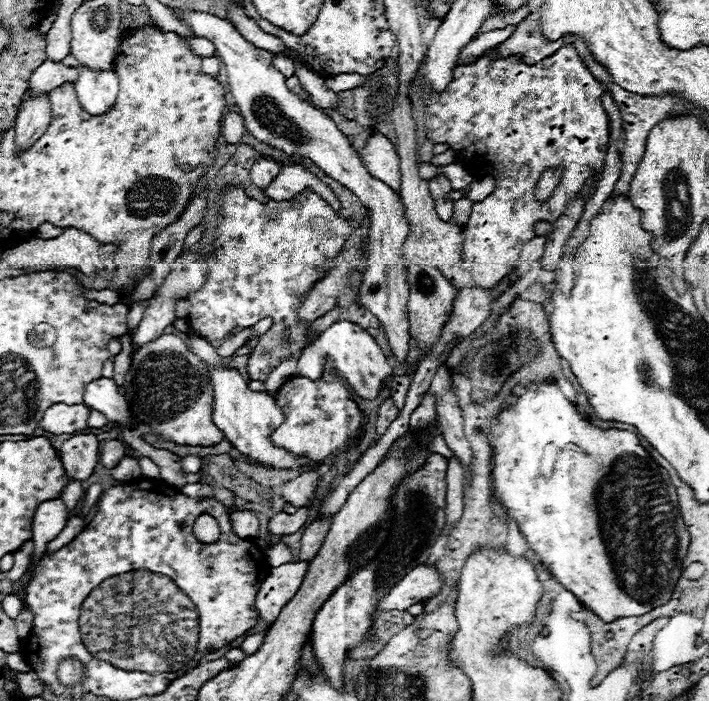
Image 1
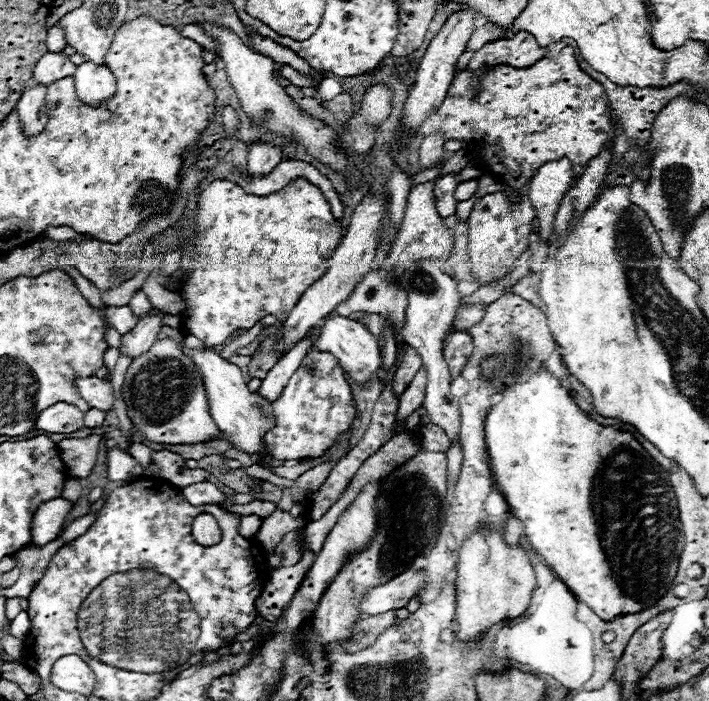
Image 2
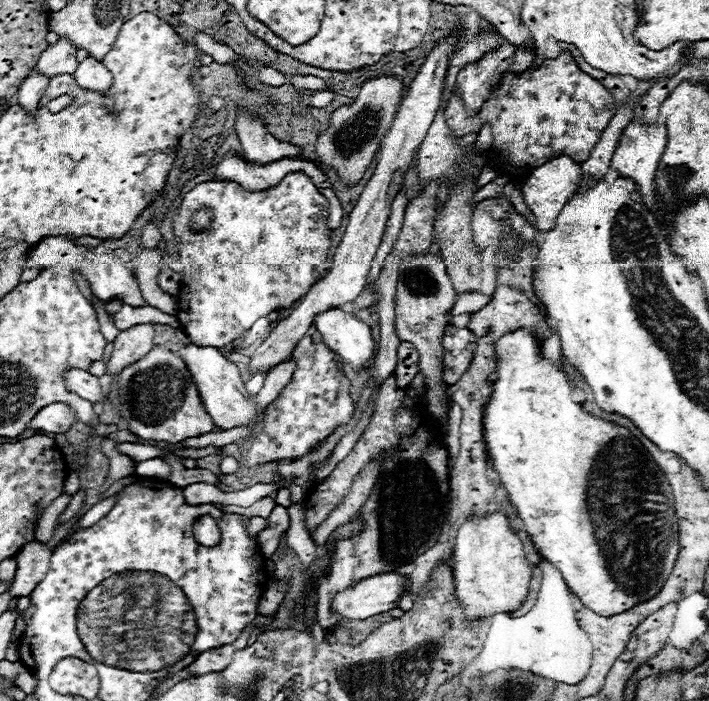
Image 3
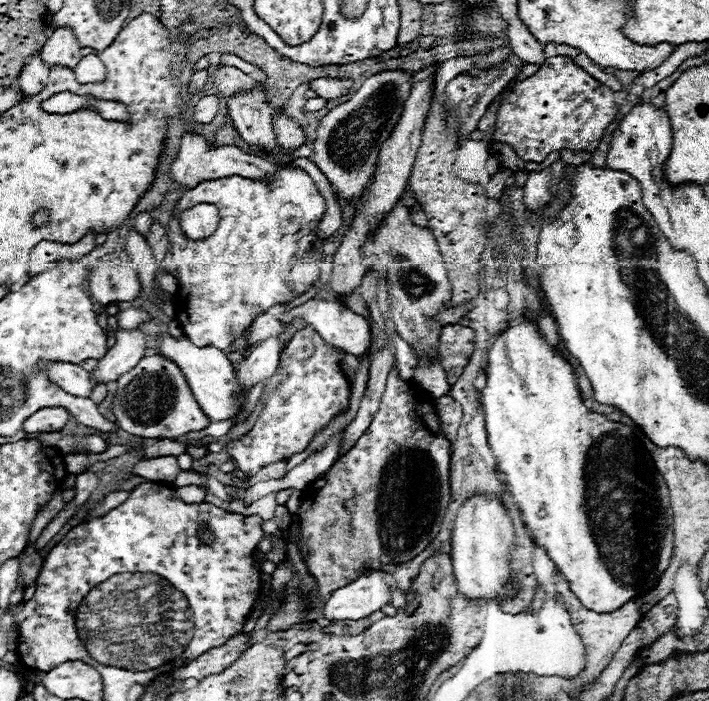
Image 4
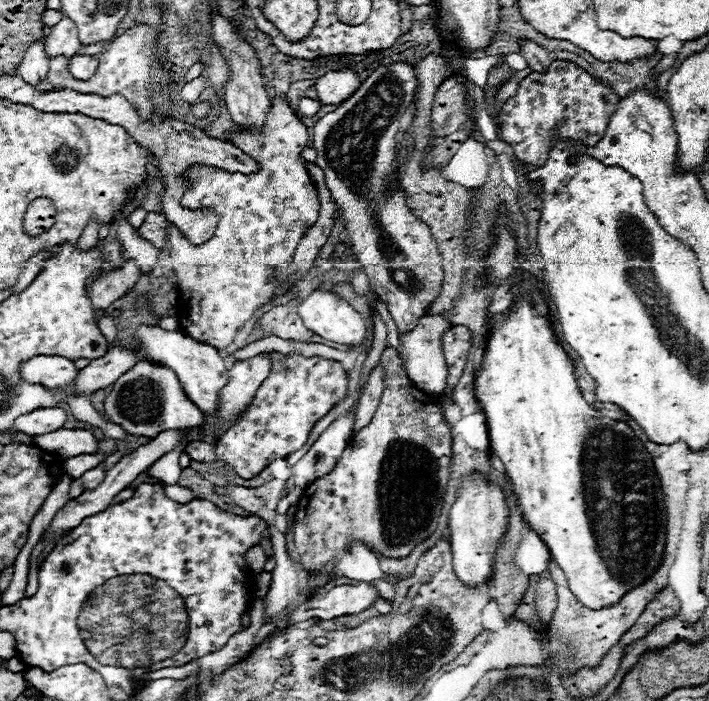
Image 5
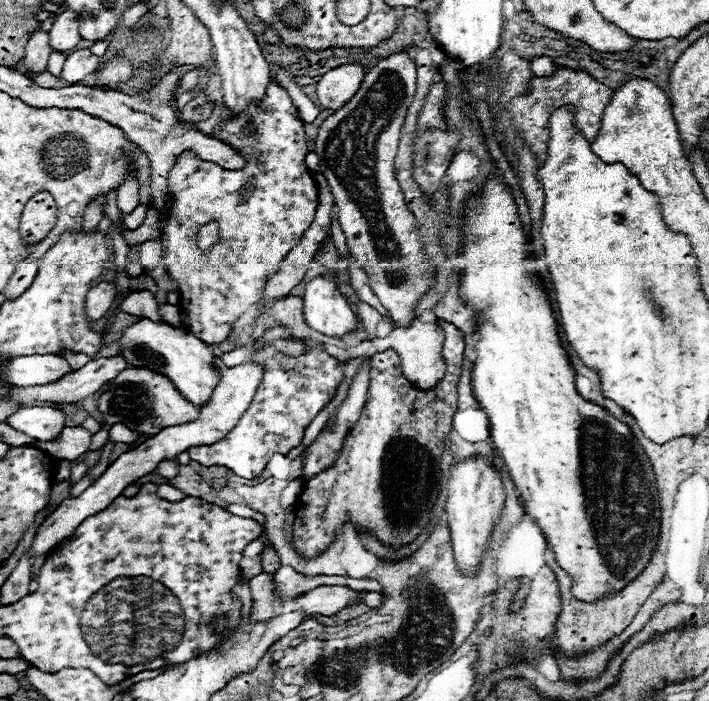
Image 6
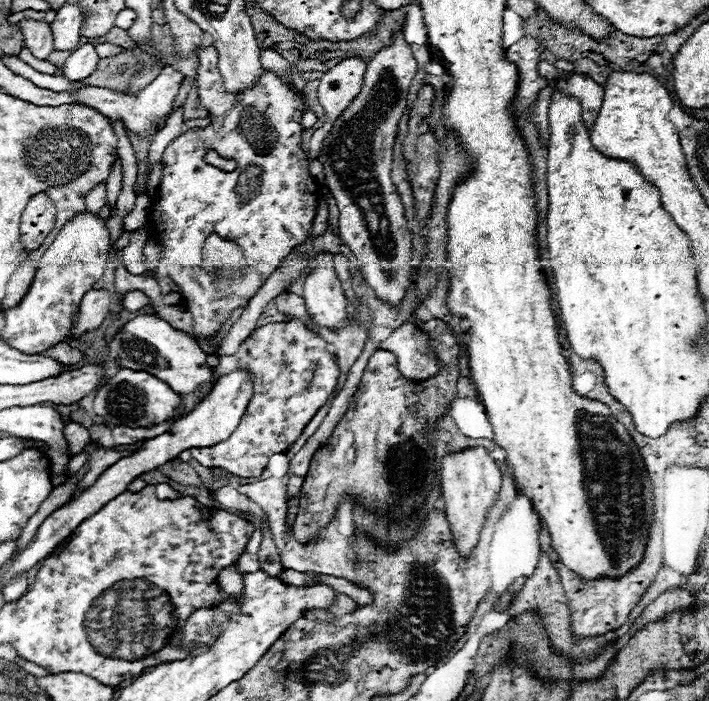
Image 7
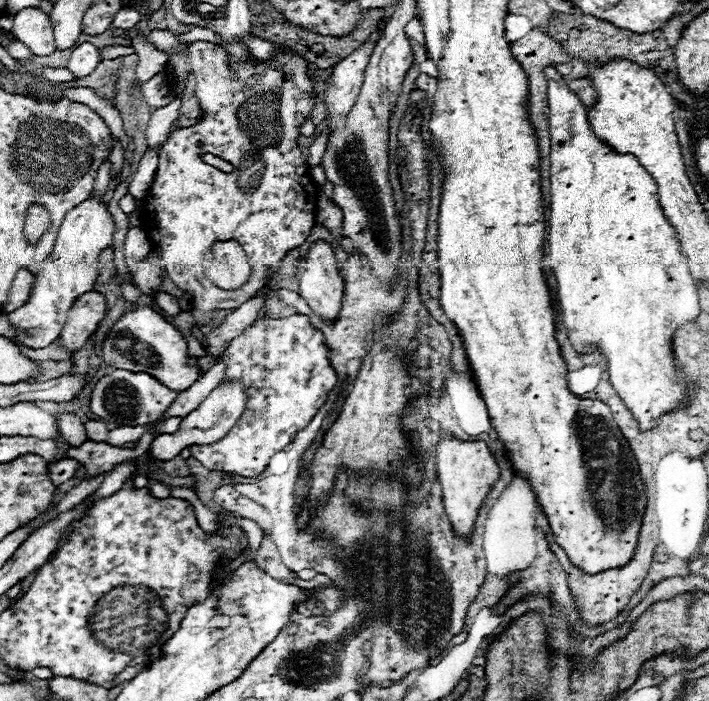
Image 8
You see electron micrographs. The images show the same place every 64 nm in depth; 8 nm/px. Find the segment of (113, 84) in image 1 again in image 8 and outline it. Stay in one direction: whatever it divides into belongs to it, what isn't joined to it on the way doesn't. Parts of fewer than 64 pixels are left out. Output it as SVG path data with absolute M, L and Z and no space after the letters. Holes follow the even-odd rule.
M84 42L80 46L76 46L68 58L68 70L76 76L76 78L84 78L88 74L94 72L94 68L100 62L100 54L98 48L90 42Z

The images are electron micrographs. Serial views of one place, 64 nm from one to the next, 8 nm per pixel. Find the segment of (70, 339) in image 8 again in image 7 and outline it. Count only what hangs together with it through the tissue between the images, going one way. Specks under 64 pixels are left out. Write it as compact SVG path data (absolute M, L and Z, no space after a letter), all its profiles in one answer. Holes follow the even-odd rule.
M100 288L100 290L90 290L84 294L82 304L80 304L80 316L78 316L78 326L76 326L76 334L82 336L86 332L90 332L92 328L98 328L102 324L102 320L108 316L110 312L110 292Z

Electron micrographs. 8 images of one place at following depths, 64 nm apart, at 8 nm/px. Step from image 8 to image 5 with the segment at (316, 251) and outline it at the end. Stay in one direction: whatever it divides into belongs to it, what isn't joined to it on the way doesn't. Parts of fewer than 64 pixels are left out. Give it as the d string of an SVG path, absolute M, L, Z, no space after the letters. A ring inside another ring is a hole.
M318 288L314 290L300 306L298 306L298 314L304 322L306 328L310 328L312 332L316 332L318 336L330 340L330 342L338 342L338 344L344 344L344 346L360 346L368 340L368 334L370 334L370 328L364 320L362 314L358 314L352 306L348 306L342 298L338 298L334 292L330 290L324 290L324 288Z

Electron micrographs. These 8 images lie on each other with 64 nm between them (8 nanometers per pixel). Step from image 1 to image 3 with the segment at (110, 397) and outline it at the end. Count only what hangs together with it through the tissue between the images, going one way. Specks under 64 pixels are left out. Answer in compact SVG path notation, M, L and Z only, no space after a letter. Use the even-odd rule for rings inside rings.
M80 370L68 372L66 374L66 384L68 384L68 388L72 388L72 392L76 392L80 398L84 398L92 404L98 402L98 400L104 400L98 378L88 374L88 372L80 372Z

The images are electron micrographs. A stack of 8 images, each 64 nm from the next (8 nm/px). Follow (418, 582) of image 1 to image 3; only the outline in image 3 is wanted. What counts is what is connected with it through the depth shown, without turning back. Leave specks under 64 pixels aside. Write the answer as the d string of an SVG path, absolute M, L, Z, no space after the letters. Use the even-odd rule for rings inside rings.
M382 574L368 580L362 580L356 588L340 592L332 602L332 608L344 618L364 620L388 612L398 606L400 596L406 592L404 574Z

